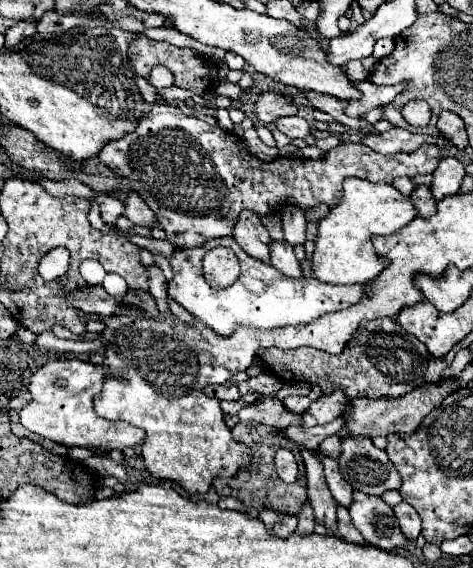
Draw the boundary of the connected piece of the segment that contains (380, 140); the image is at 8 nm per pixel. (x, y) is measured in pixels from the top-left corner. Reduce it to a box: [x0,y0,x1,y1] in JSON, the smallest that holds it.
[362,127,448,155]

